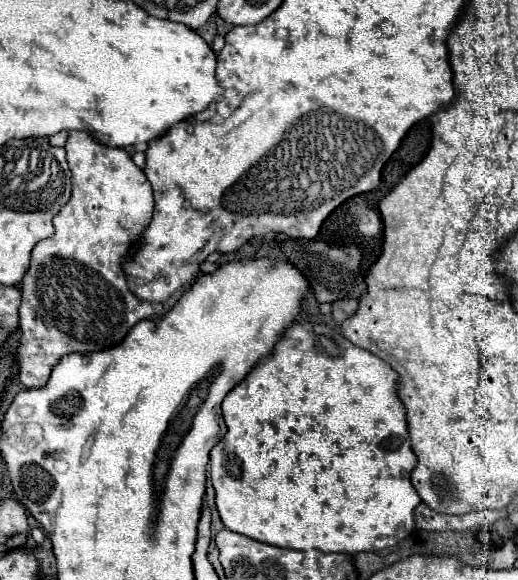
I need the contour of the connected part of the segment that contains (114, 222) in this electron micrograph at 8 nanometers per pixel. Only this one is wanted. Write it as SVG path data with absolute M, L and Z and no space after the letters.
M71 131L65 143L65 151L71 169L71 199L53 219L55 233L33 247L29 269L21 281L19 315L23 337L17 347L17 363L19 381L25 387L45 385L49 379L49 371L63 355L75 351L91 353L113 347L137 321L155 317L155 309L151 303L141 301L133 293L129 293L119 265L131 253L129 245L135 245L139 241L141 231L151 219L153 191L145 173L133 163L127 151L101 145L85 131Z

